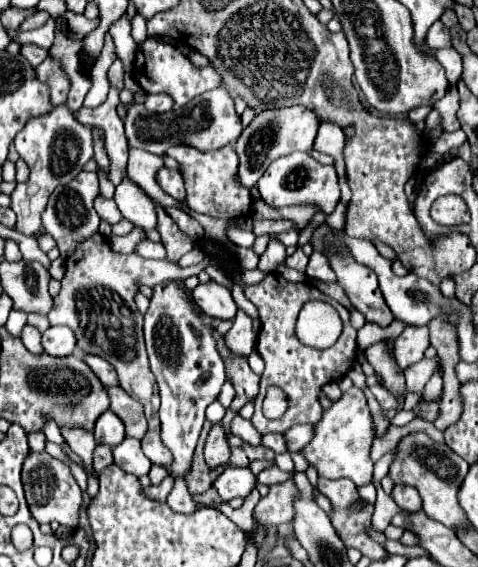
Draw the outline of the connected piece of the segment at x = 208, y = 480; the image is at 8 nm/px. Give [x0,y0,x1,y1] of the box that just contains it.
[186,420,228,496]

